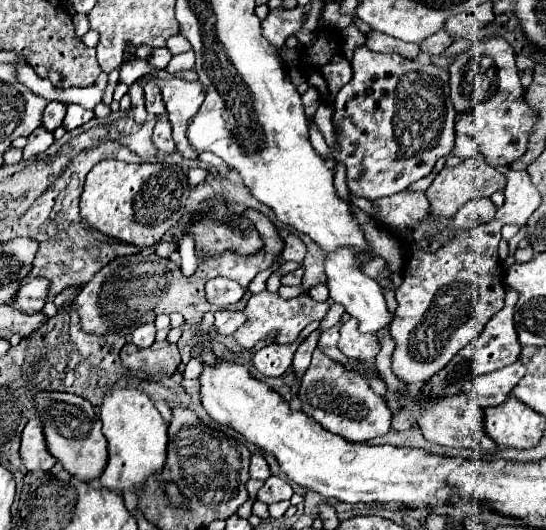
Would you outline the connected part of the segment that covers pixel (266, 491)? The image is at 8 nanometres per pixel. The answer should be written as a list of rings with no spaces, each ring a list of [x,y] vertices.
[[[271,475],[265,481],[265,485],[259,489],[257,499],[269,505],[269,503],[277,503],[277,501],[283,501],[283,499],[291,499],[291,495],[293,495],[291,485],[285,479]]]

